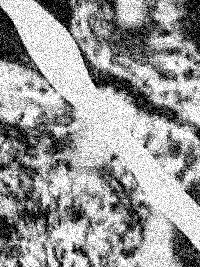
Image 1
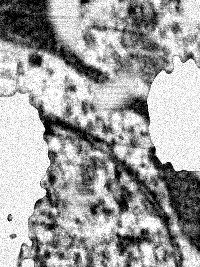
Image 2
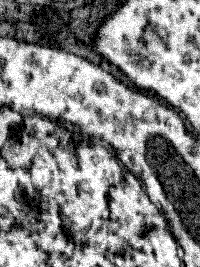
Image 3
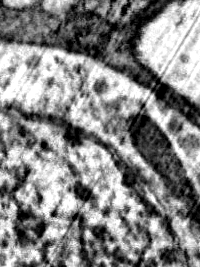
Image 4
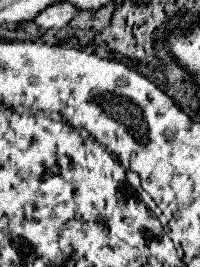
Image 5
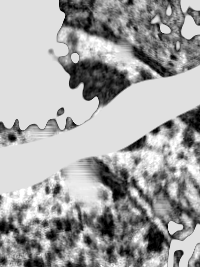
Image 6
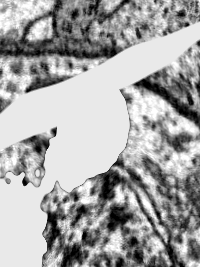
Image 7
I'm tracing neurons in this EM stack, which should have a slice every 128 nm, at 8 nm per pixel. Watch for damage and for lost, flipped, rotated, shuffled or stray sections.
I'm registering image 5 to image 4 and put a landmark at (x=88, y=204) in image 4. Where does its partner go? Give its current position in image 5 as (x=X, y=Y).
(x=91, y=204)

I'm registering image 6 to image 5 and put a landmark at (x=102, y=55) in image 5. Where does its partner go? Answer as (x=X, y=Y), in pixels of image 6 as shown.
(x=90, y=26)

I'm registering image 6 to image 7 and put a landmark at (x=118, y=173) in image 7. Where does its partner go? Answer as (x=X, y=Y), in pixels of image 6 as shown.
(x=119, y=190)

